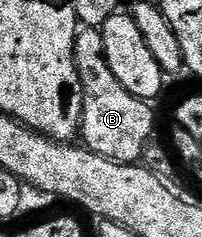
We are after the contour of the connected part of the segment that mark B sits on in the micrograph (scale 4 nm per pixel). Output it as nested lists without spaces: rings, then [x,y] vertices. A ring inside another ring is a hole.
[[[80,27],[73,42],[73,58],[83,87],[82,143],[90,152],[106,160],[118,164],[139,164],[155,132],[152,105],[146,100],[138,100],[125,90],[125,86],[121,86],[121,82],[117,82],[105,59],[105,38],[100,29]]]

